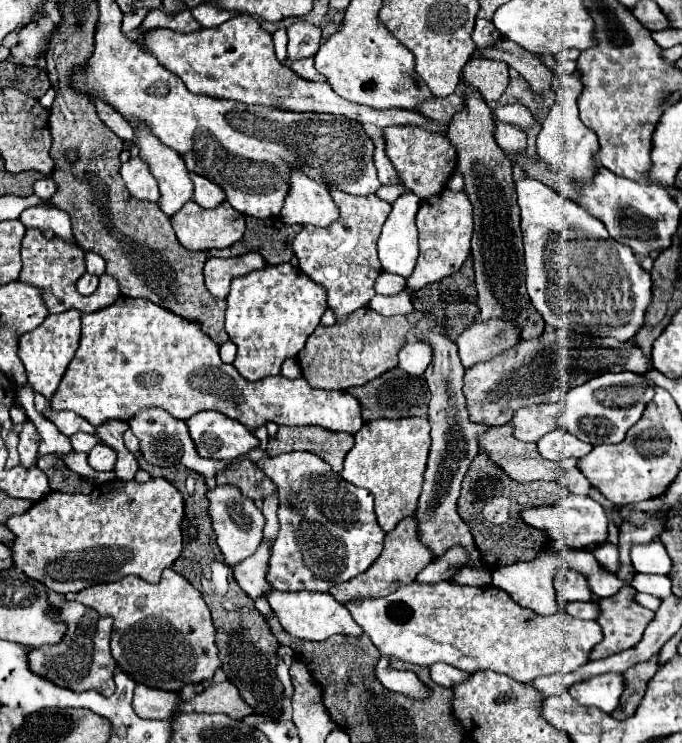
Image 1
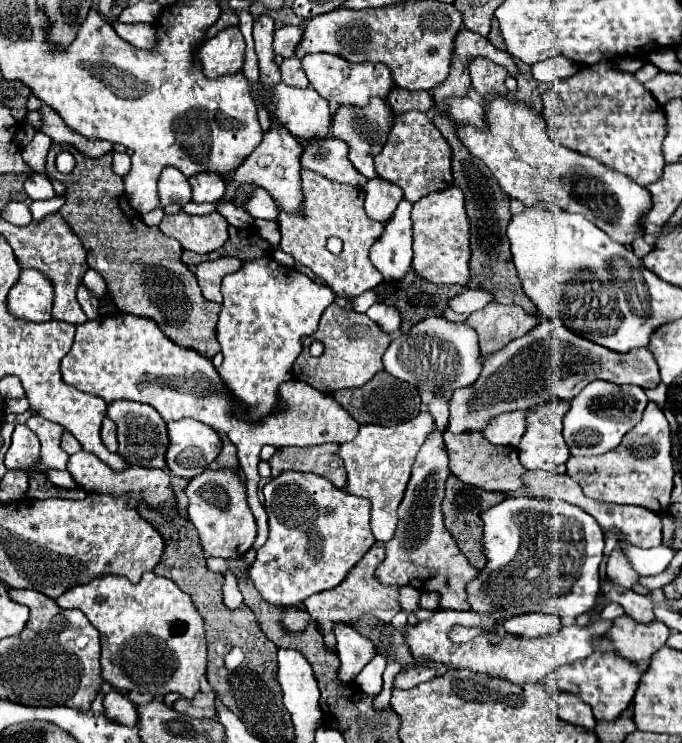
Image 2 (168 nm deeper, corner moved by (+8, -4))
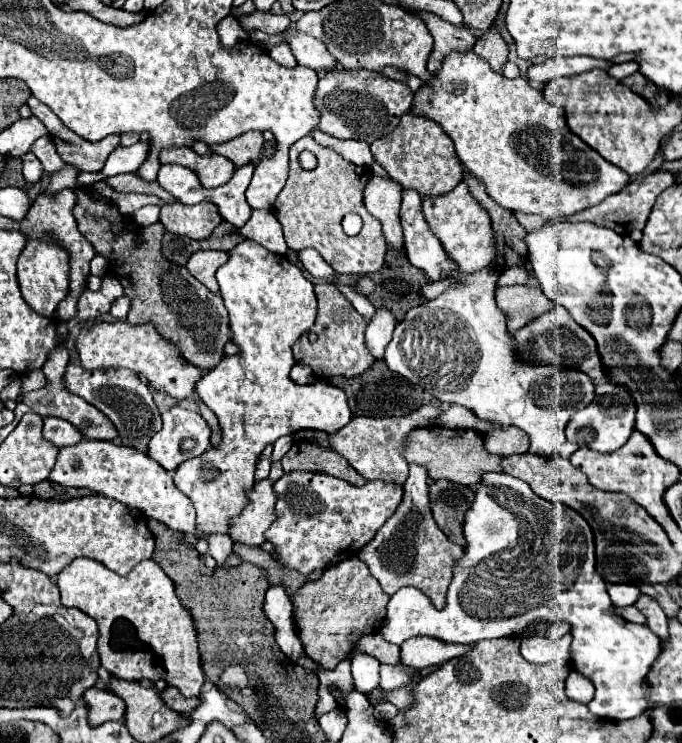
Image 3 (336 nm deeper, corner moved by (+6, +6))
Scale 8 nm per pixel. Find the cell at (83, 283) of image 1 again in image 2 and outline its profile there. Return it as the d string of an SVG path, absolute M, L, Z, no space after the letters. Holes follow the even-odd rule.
M85 285L79 287L79 291L77 291L77 299L79 299L79 305L83 307L83 313L87 315L89 321L99 317L99 301L97 301L97 297L95 297Z

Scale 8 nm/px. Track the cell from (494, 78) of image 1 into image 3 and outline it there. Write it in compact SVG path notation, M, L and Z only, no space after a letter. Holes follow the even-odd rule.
M481 33L479 41L475 43L473 51L477 55L481 55L495 73L501 73L501 65L505 65L507 61L507 55L509 55L509 49L507 49L507 43L503 41L503 37L499 33Z

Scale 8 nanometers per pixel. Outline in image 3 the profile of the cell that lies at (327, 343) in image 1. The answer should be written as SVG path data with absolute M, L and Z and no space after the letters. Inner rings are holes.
M317 283L315 293L319 299L319 311L317 321L313 329L297 339L293 345L295 361L301 365L307 365L313 369L317 379L329 379L335 375L341 377L357 377L365 373L373 363L375 357L369 353L365 345L365 329L367 321L359 317L359 313L353 309L353 305L329 283Z

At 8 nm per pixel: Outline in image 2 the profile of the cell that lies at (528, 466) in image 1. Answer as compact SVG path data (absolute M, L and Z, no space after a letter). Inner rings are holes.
M445 431L443 441L449 455L449 471L459 481L467 485L475 485L485 491L497 491L505 495L515 495L523 489L523 483L519 483L519 475L523 475L523 467L519 463L519 451L515 447L495 447L493 443L487 443L487 439L483 439L483 435L479 433L455 435L451 431Z

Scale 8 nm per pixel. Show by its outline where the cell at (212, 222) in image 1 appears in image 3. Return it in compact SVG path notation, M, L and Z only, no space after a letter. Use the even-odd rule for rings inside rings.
M197 203L197 205L163 205L159 221L167 231L175 235L183 235L195 241L203 241L213 233L213 229L223 221L217 205L213 203Z

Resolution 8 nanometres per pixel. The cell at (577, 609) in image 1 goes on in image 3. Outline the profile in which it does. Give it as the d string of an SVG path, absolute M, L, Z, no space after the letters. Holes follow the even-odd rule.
M613 583L613 585L607 587L607 591L609 591L613 605L617 605L617 607L633 605L637 601L637 597L641 595L637 585L617 585L617 583Z

